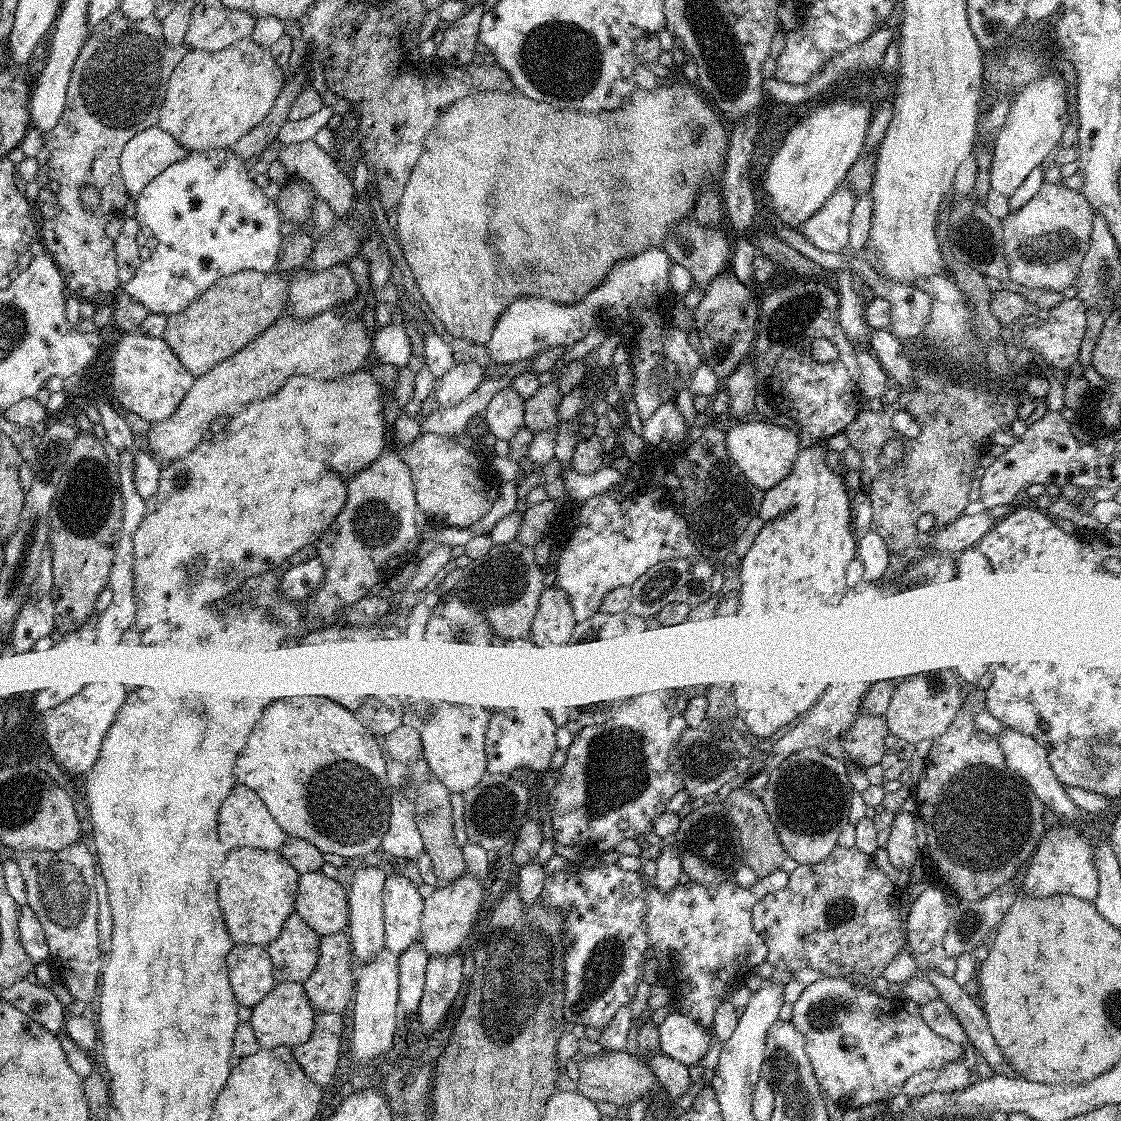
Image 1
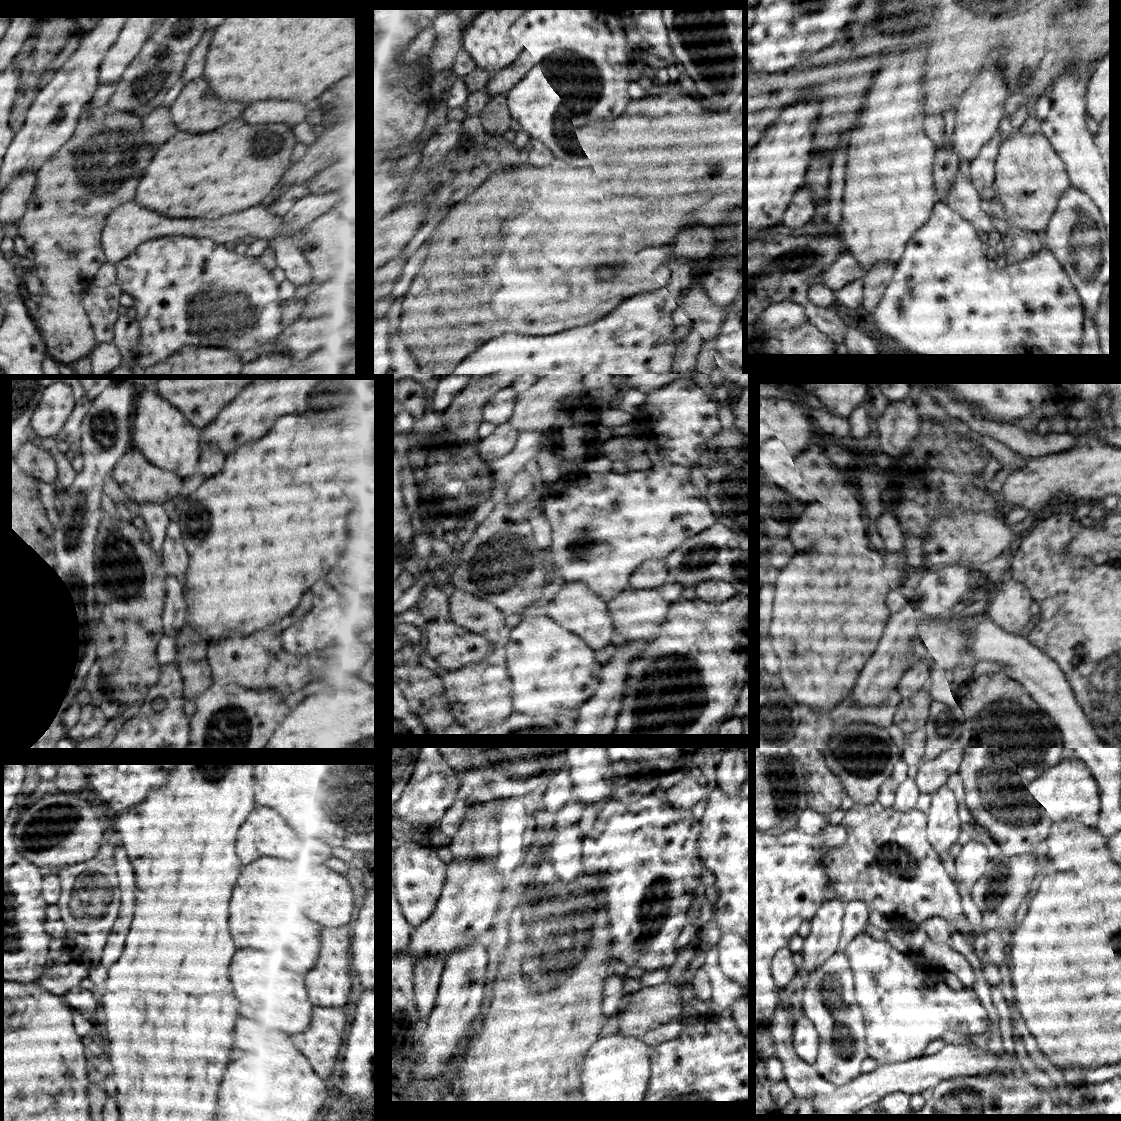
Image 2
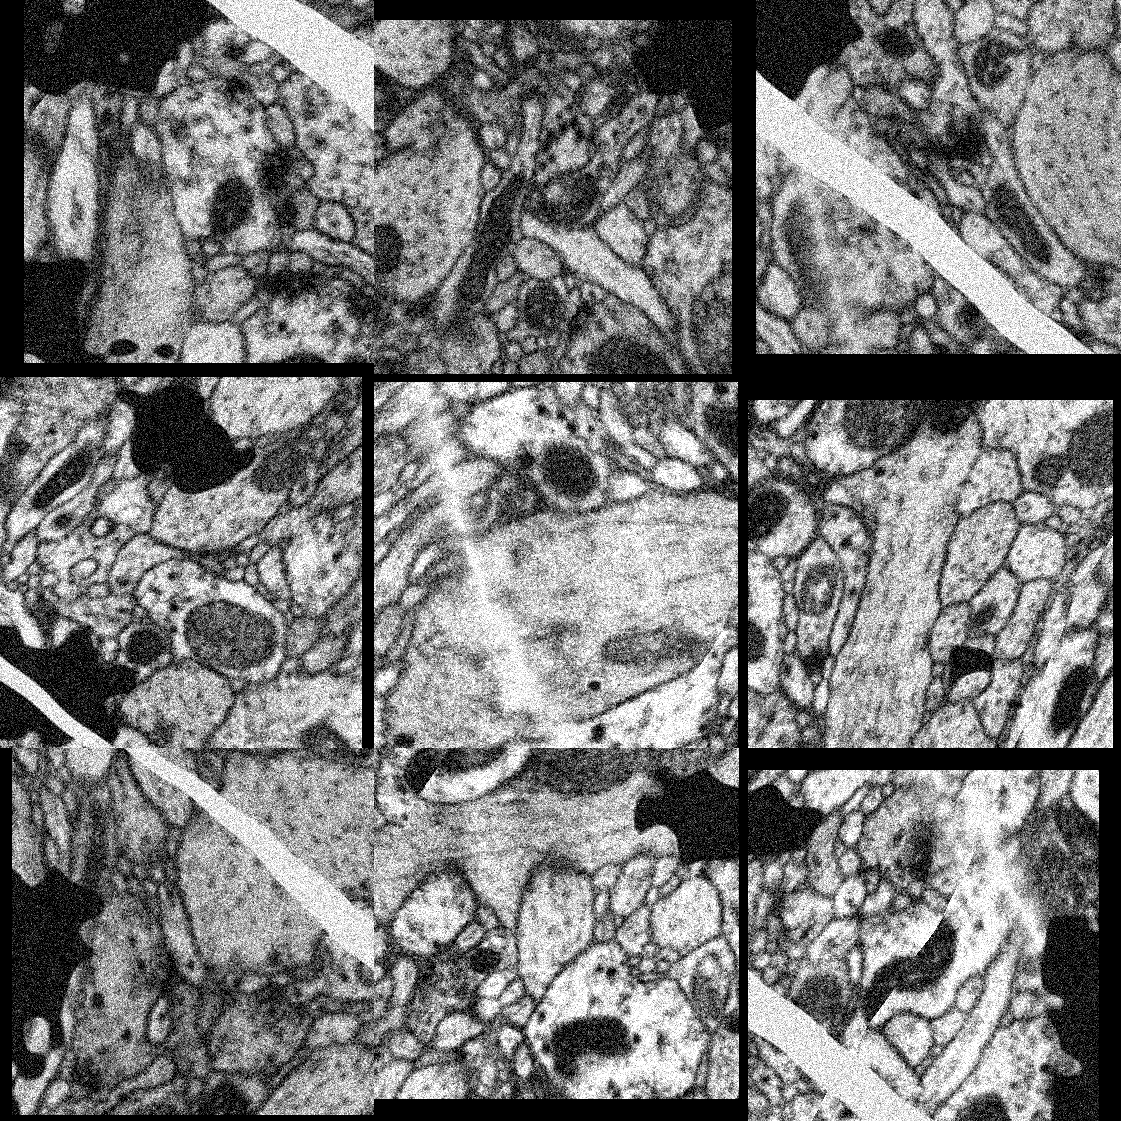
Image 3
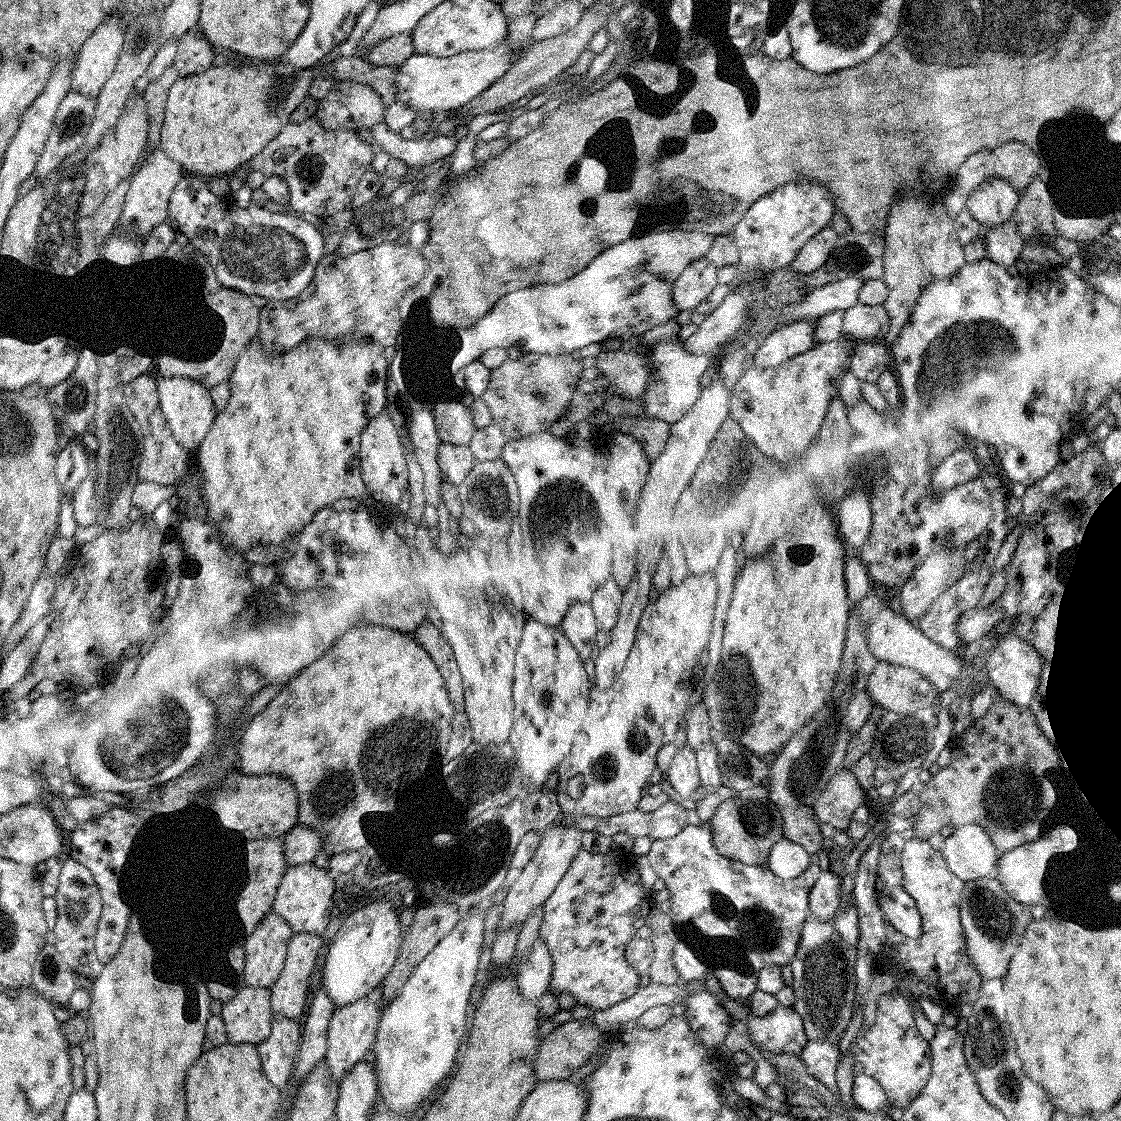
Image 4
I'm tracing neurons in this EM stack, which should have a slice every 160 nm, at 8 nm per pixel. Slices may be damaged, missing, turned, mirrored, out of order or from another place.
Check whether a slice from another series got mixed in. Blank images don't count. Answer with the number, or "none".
none

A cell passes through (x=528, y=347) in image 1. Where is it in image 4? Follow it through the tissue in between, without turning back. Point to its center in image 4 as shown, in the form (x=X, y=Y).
(x=623, y=293)

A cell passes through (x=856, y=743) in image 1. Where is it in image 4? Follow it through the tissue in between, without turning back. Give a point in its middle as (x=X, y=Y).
(x=861, y=742)

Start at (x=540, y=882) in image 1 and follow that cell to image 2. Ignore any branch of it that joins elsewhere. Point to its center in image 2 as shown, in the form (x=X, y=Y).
(x=566, y=849)

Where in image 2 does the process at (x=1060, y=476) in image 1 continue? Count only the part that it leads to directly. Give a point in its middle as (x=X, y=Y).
(x=1091, y=470)

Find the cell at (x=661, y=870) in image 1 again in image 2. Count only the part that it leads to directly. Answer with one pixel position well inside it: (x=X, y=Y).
(x=732, y=771)

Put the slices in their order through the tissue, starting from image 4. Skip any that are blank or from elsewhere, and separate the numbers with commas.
4, 3, 2, 1

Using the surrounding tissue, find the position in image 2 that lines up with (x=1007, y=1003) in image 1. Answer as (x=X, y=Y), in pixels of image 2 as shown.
(x=1031, y=968)

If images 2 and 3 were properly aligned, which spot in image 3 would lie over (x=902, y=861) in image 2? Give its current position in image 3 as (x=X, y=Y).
(x=882, y=43)

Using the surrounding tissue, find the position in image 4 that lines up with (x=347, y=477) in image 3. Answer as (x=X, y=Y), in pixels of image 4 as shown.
(x=331, y=115)

